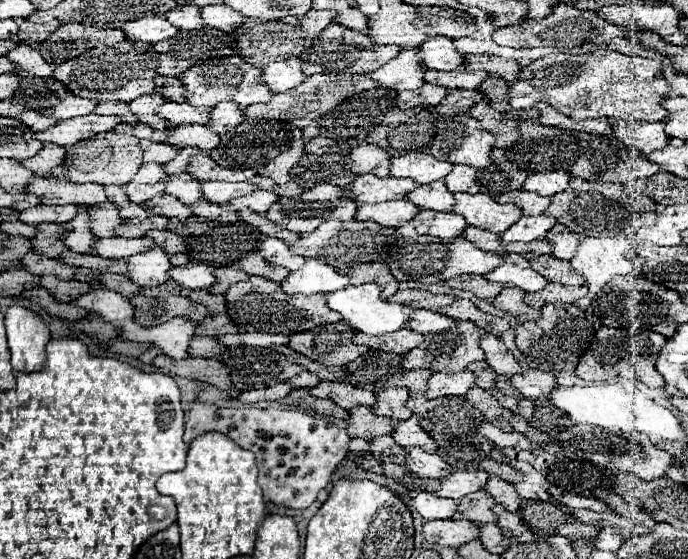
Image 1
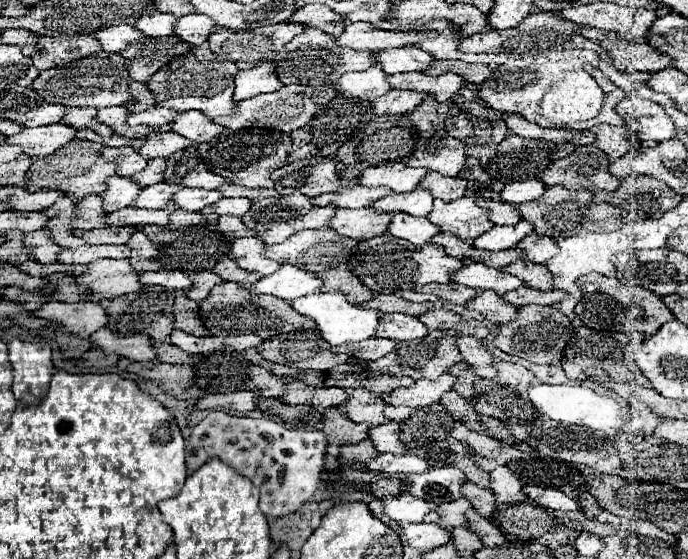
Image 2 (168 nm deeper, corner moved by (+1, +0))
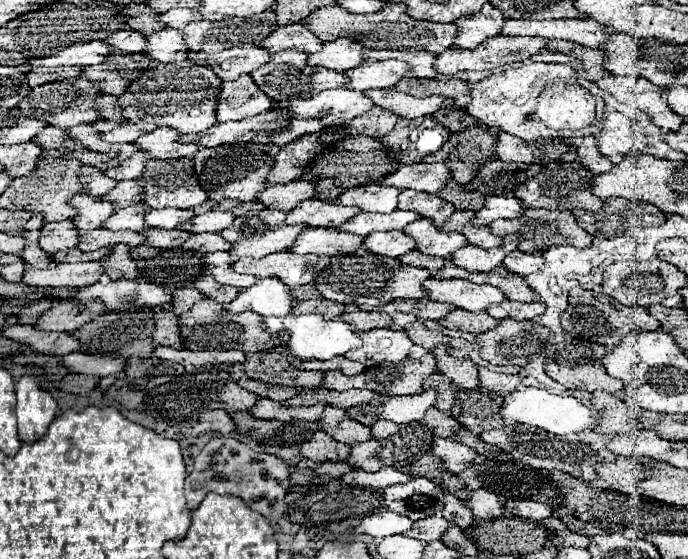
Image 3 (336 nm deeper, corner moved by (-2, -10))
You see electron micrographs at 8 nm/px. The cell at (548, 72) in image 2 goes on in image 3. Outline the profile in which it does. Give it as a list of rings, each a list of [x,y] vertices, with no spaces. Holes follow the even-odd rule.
[[[534,62],[492,74],[472,84],[470,102],[464,108],[488,128],[500,128],[526,142],[538,138],[590,136],[600,132],[604,118],[604,100],[588,94],[576,82],[576,70],[570,64]]]

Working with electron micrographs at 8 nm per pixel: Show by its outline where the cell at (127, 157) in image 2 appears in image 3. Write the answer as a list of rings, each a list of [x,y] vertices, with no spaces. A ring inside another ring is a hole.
[[[92,168],[90,174],[82,176],[82,184],[84,184],[82,192],[90,194],[90,196],[102,196],[102,194],[106,194],[116,184],[116,180],[106,178],[106,174],[102,170]]]

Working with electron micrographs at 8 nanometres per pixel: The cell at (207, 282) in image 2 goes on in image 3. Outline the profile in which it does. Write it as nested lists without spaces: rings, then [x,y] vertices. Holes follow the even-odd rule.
[[[176,288],[172,290],[172,306],[174,314],[188,312],[198,300],[202,300],[204,294],[200,294],[196,288]]]

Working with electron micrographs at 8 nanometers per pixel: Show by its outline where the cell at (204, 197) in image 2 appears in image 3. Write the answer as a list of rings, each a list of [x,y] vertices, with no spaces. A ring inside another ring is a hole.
[[[178,208],[148,210],[148,212],[146,212],[146,226],[172,230],[172,228],[176,228],[178,224],[186,222],[188,218],[192,218],[192,216],[194,216],[194,212],[192,212],[192,210],[178,210]]]

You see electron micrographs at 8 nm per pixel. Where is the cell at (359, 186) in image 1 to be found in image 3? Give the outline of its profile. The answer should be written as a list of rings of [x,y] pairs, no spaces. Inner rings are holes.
[[[304,200],[300,206],[286,214],[286,224],[306,224],[310,228],[338,228],[350,216],[356,216],[360,208],[340,206],[336,202]]]

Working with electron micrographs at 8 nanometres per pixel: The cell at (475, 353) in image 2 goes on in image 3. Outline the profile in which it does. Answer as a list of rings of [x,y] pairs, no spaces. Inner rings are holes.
[[[436,346],[430,354],[436,358],[438,372],[442,372],[452,384],[456,384],[460,388],[466,388],[466,390],[472,390],[472,388],[480,386],[478,368],[476,368],[476,364],[472,360],[454,358],[454,356],[446,354],[444,346]]]

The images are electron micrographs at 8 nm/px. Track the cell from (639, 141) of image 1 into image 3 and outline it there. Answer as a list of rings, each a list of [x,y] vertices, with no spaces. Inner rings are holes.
[[[584,136],[582,138],[582,144],[578,146],[576,150],[576,160],[588,168],[590,172],[594,174],[602,174],[602,172],[608,172],[612,168],[612,162],[606,160],[600,152],[598,152],[598,146],[596,146],[596,140],[594,136]]]

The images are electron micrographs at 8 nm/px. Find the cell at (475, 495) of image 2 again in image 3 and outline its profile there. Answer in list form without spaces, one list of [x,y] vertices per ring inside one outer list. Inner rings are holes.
[[[446,494],[446,496],[444,496],[442,516],[444,516],[448,522],[452,522],[452,524],[456,524],[458,528],[462,528],[462,530],[470,528],[472,522],[474,522],[472,512],[462,504],[462,500],[458,500],[458,498],[452,496],[452,494]]]

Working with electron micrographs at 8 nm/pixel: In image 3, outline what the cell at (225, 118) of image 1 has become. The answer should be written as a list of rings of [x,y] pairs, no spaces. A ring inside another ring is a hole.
[[[156,128],[154,132],[142,134],[134,140],[138,150],[148,152],[152,160],[166,160],[166,158],[184,158],[194,156],[200,148],[196,144],[180,144],[178,132],[172,128]]]

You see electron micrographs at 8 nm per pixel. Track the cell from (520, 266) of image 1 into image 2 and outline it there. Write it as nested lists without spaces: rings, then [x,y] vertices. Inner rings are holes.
[[[471,262],[465,264],[459,272],[455,272],[453,282],[459,282],[463,286],[471,286],[477,290],[495,290],[499,294],[511,292],[511,290],[519,290],[521,286],[525,286],[525,282],[513,274],[507,274],[501,268],[493,268],[487,266],[483,262]]]

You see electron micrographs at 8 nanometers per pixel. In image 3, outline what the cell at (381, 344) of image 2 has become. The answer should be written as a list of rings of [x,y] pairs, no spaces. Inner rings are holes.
[[[338,356],[338,358],[332,358],[332,360],[306,360],[306,362],[300,362],[298,364],[300,370],[320,370],[320,372],[328,372],[328,370],[338,370],[342,374],[360,374],[362,372],[362,364],[360,362],[352,362],[344,356]]]

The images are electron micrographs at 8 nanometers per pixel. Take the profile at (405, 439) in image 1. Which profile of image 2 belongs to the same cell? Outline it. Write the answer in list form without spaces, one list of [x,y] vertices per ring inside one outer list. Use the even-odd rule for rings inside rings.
[[[395,420],[385,422],[381,426],[373,426],[369,430],[369,438],[373,440],[377,452],[385,454],[405,454],[405,446],[401,446],[401,424]]]

